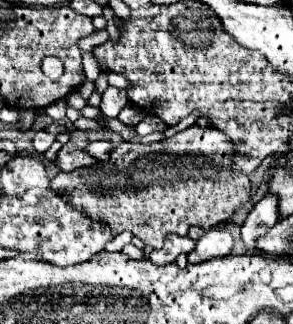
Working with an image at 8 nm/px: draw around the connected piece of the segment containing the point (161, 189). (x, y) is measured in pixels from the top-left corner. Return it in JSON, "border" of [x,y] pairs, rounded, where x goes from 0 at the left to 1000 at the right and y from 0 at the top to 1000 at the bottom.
{"border":[[[645,392],[597,423],[577,423],[549,441],[509,448],[515,472],[461,478],[447,472],[454,441],[413,441],[399,460],[379,466],[372,497],[338,497],[324,515],[256,522],[242,534],[201,534],[174,552],[174,571],[195,596],[222,608],[256,645],[276,645],[304,670],[352,682],[379,701],[386,725],[420,713],[461,719],[495,756],[522,769],[549,769],[570,719],[638,725],[652,694],[679,694],[693,707],[720,707],[761,682],[775,682],[823,627],[850,620],[857,608],[857,559],[843,540],[809,540],[795,522],[775,515],[775,491],[795,485],[795,448],[747,398],[720,392]]]}

